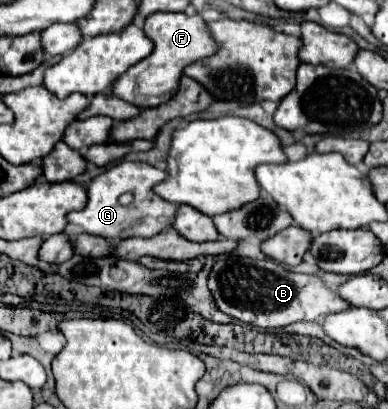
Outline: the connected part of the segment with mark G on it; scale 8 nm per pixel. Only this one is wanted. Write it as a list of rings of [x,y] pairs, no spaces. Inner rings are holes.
[[[118,162],[116,166],[92,178],[92,182],[88,184],[88,204],[80,212],[70,212],[68,222],[80,226],[86,234],[102,236],[108,240],[154,236],[162,232],[166,226],[170,226],[178,208],[176,204],[166,202],[152,192],[152,186],[164,180],[164,176],[164,170],[158,170],[144,162]],[[126,192],[132,194],[130,200],[122,200]]]

